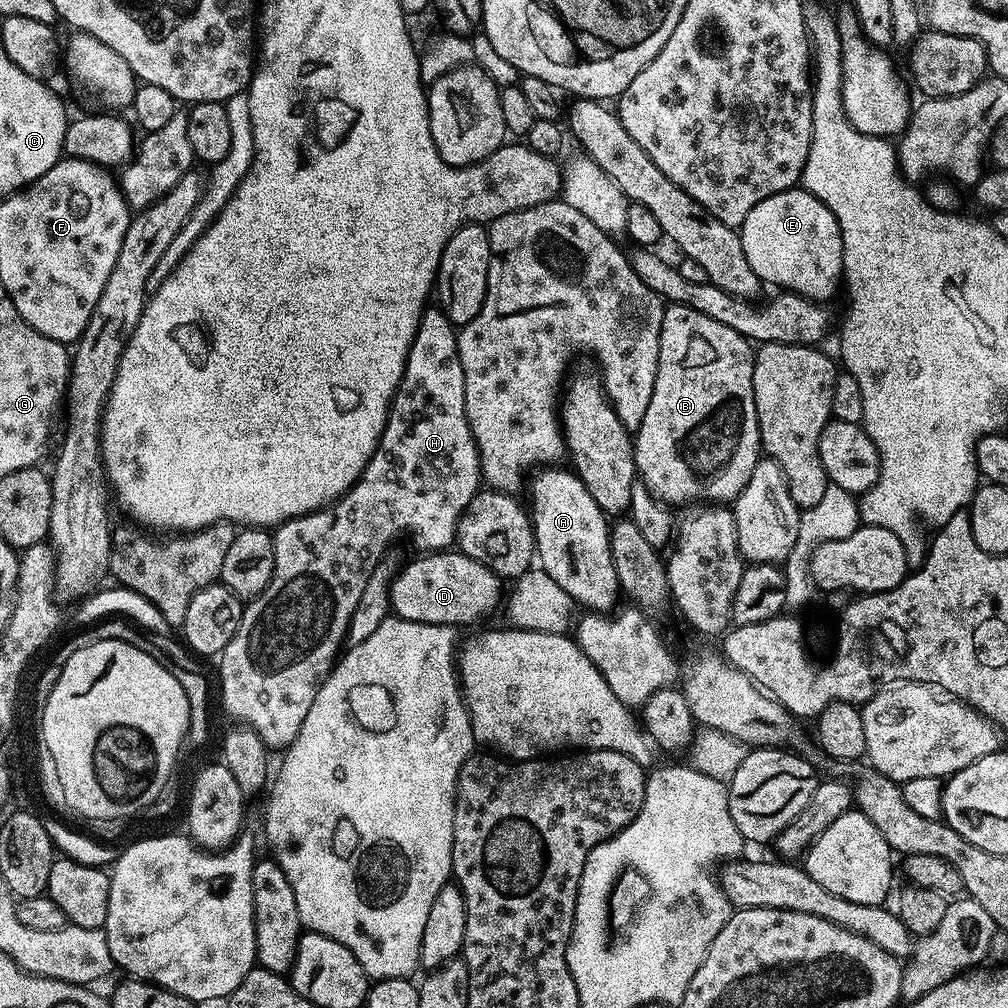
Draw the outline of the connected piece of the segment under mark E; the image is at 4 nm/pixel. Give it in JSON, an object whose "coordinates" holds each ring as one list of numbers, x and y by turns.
{"coordinates":[[803,187,776,190,759,200,746,214,738,231,742,250,746,250,746,259,749,260,753,270,760,275,761,281,773,280,774,283,781,284,781,289,791,290,793,293,809,298,832,296,839,288,841,291,844,264,839,222,835,214,819,198,804,191]]}

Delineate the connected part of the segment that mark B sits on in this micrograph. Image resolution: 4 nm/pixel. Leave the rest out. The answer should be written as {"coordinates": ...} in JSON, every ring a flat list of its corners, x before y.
{"coordinates":[[672,302,665,307,654,394,650,394,646,418,642,418,639,428,634,432,636,470,639,479,655,495,661,498,735,498,746,482,750,482,750,474,754,474,756,465,762,459,760,423,752,381,755,357,750,340,738,330,731,329,688,304]]}

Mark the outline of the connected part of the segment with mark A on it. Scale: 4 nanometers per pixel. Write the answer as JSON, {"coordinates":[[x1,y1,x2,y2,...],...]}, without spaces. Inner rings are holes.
{"coordinates":[[575,474,569,476,569,480,536,480,532,484,532,508,530,504,530,519,536,534,536,556,538,557,539,567,543,569,543,571,548,572,575,601,580,603,581,600,584,604,592,604,588,606,600,606,596,604,612,604,616,600,616,595,618,597,621,595,622,589,620,587,620,578,616,573,614,558,612,557,609,517,606,515,604,509,601,508,600,503,598,503,598,501,590,494,588,487,580,481,580,477]]}

